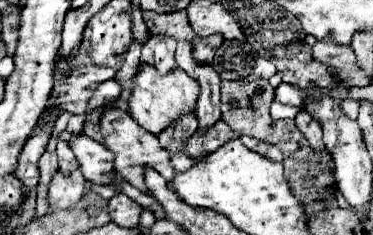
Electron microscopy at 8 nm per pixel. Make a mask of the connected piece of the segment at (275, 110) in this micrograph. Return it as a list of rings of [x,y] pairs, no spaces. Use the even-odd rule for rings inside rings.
[[[274,102],[270,106],[270,116],[274,116],[274,120],[282,120],[282,118],[294,118],[298,114],[300,108],[294,108],[294,106],[286,106],[286,104],[280,104],[280,102]]]

